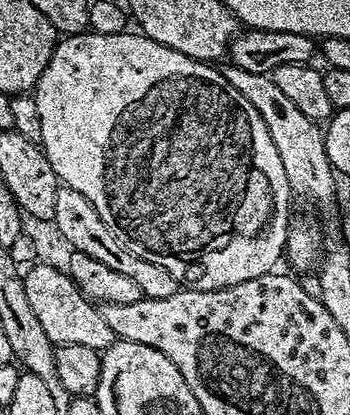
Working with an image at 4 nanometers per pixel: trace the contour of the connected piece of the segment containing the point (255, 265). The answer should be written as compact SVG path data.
M88 30L64 35L56 43L53 58L49 58L49 66L45 66L35 84L33 95L37 102L37 114L41 114L41 138L38 143L47 156L49 166L53 166L66 187L89 198L97 214L101 214L101 222L105 222L105 226L109 226L109 230L113 230L113 234L117 234L120 242L133 250L137 258L165 266L165 270L169 270L180 285L196 292L212 292L249 282L272 271L275 263L284 259L293 193L285 178L285 166L281 166L281 154L277 154L277 146L273 146L273 138L269 138L269 130L261 114L257 114L257 106L253 106L253 102L249 102L237 86L230 84L218 67L189 58L169 46L161 46L161 42L153 42L135 30L117 34L97 34Z

